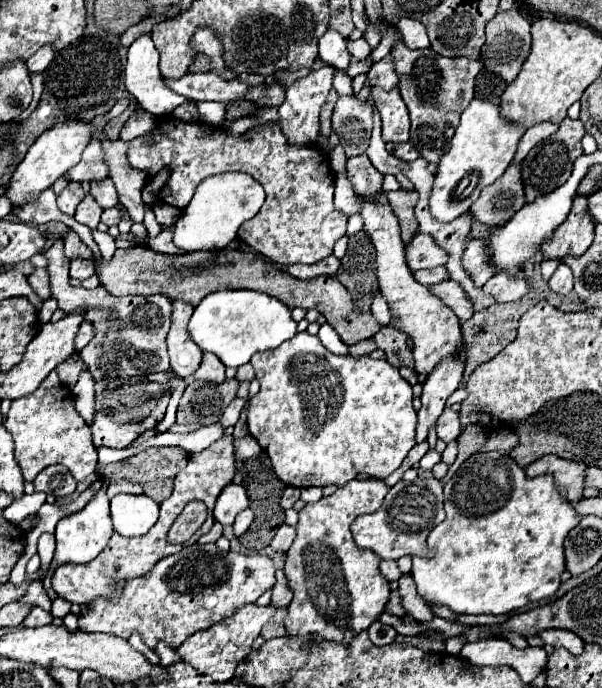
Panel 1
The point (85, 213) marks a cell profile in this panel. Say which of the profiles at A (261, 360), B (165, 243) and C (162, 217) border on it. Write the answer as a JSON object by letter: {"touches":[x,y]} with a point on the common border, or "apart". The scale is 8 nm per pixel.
{"A":"apart","B":"apart","C":"apart"}

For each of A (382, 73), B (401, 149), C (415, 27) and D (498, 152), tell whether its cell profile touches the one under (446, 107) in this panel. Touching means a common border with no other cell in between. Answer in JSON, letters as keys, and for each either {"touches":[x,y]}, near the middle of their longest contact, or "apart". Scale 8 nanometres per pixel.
{"A":{"touches":[395,69]},"B":{"touches":[415,148]},"C":{"touches":[414,49]},"D":{"touches":[455,130]}}

